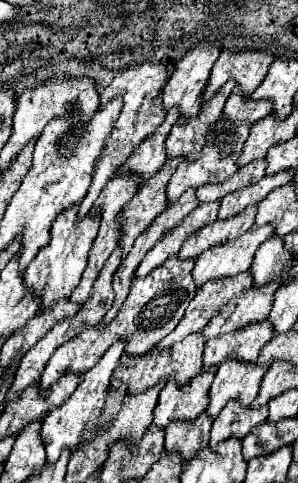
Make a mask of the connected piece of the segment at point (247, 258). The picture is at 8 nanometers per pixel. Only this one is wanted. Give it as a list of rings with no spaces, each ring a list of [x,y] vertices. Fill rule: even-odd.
[[[263,225],[263,227],[251,227],[241,237],[215,245],[199,255],[197,265],[193,269],[193,279],[197,281],[197,287],[205,285],[205,281],[217,279],[217,277],[233,277],[241,271],[247,271],[253,263],[253,253],[259,249],[261,241],[269,239],[275,231],[275,225]]]

